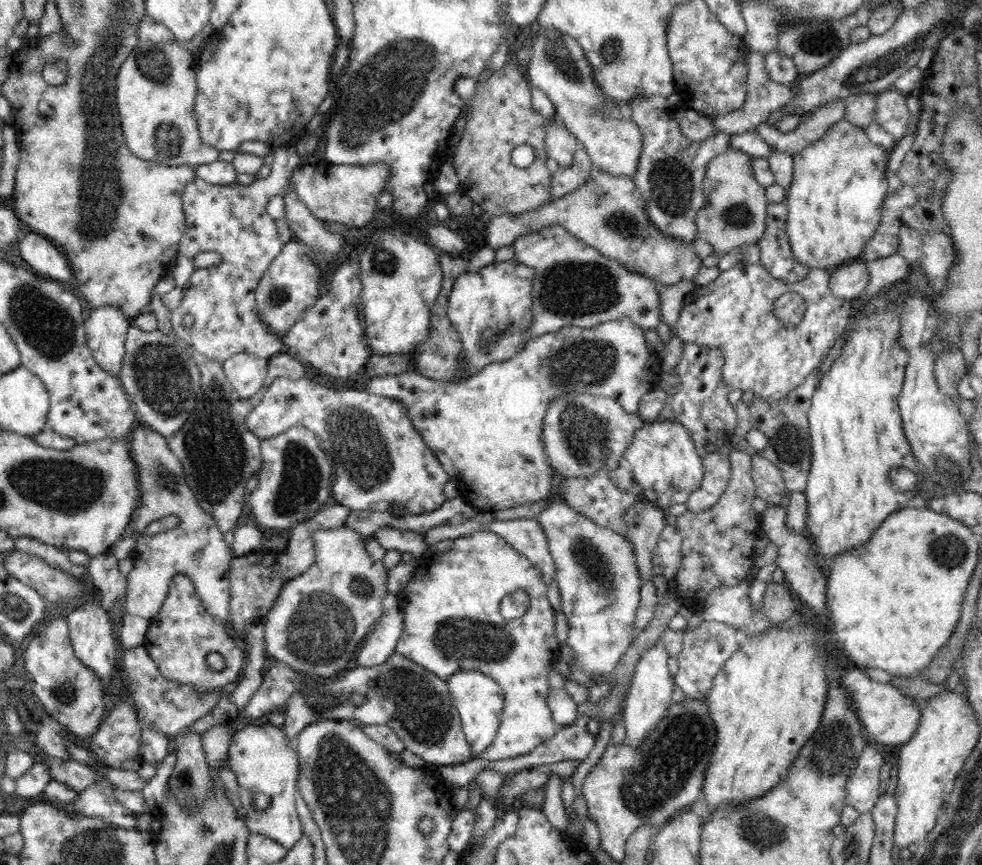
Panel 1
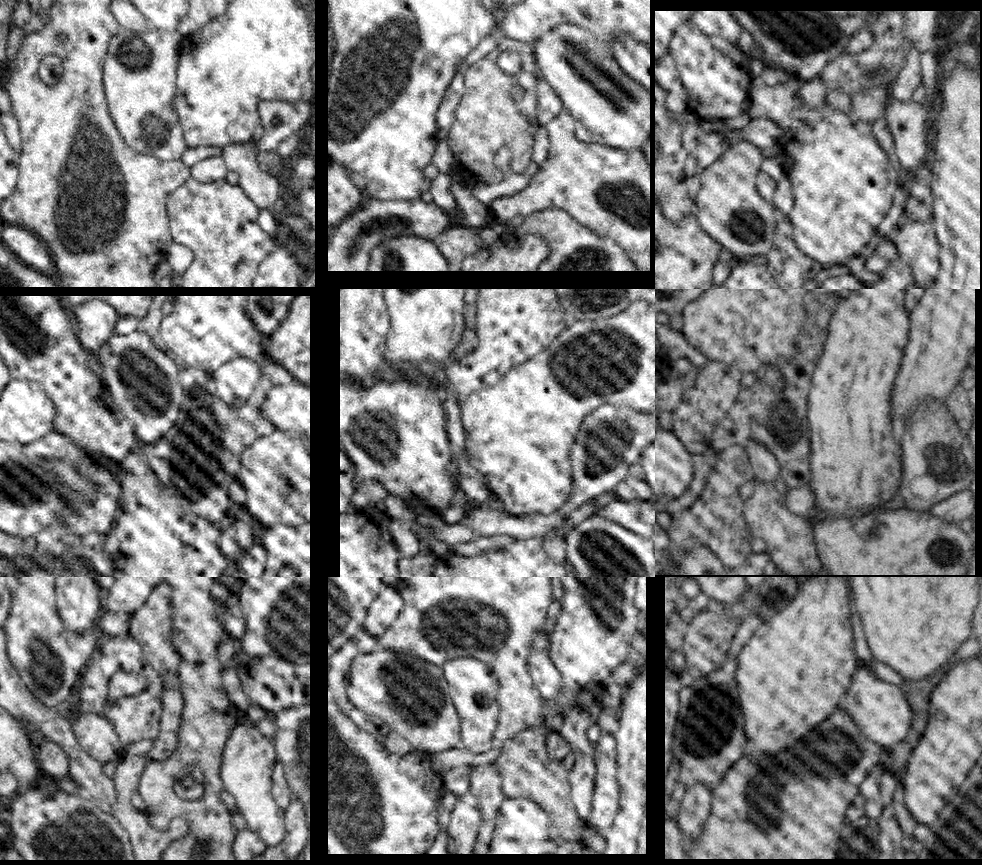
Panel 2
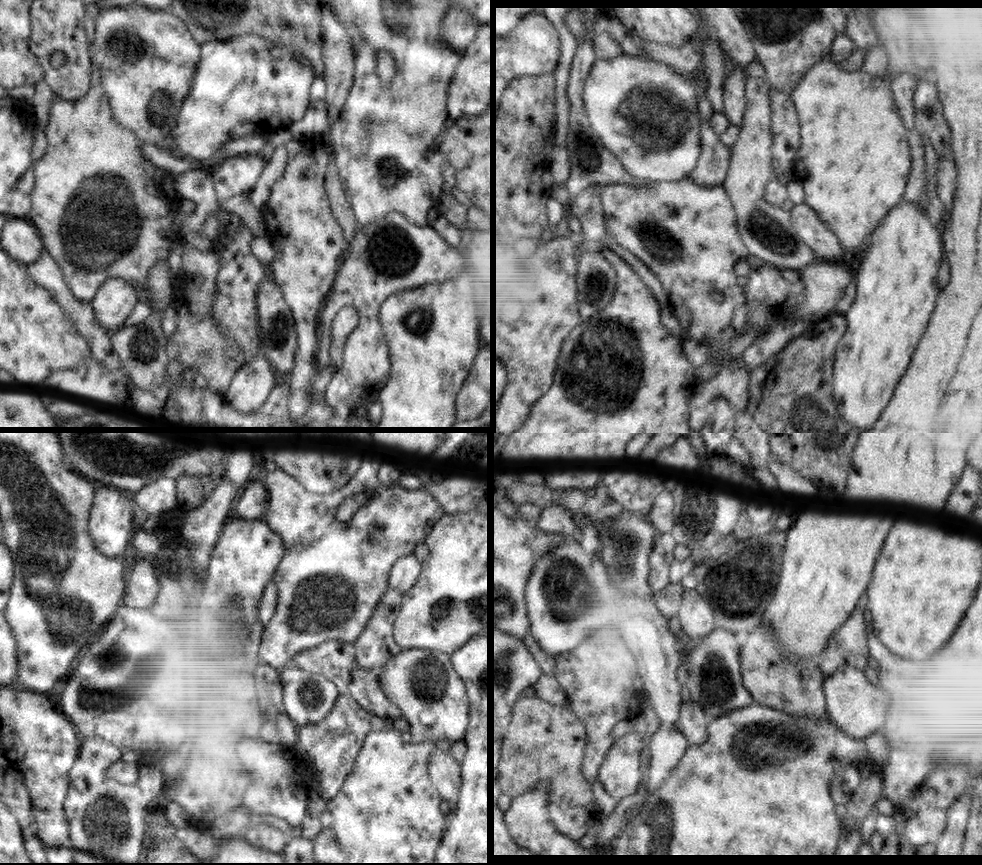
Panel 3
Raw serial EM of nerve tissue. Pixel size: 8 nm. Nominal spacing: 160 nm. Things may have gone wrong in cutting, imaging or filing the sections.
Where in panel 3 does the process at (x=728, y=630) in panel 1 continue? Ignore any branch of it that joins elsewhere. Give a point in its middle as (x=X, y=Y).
(x=695, y=614)

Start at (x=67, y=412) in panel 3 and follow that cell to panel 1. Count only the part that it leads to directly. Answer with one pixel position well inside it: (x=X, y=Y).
(x=18, y=401)

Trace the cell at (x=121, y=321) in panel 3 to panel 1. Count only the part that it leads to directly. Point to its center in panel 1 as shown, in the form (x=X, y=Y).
(x=107, y=330)

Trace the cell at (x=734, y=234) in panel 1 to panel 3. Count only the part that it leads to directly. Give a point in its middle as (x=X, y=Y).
(x=767, y=232)

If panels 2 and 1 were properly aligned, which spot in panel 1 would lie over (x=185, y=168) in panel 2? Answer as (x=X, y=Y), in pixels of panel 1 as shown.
(x=198, y=170)

